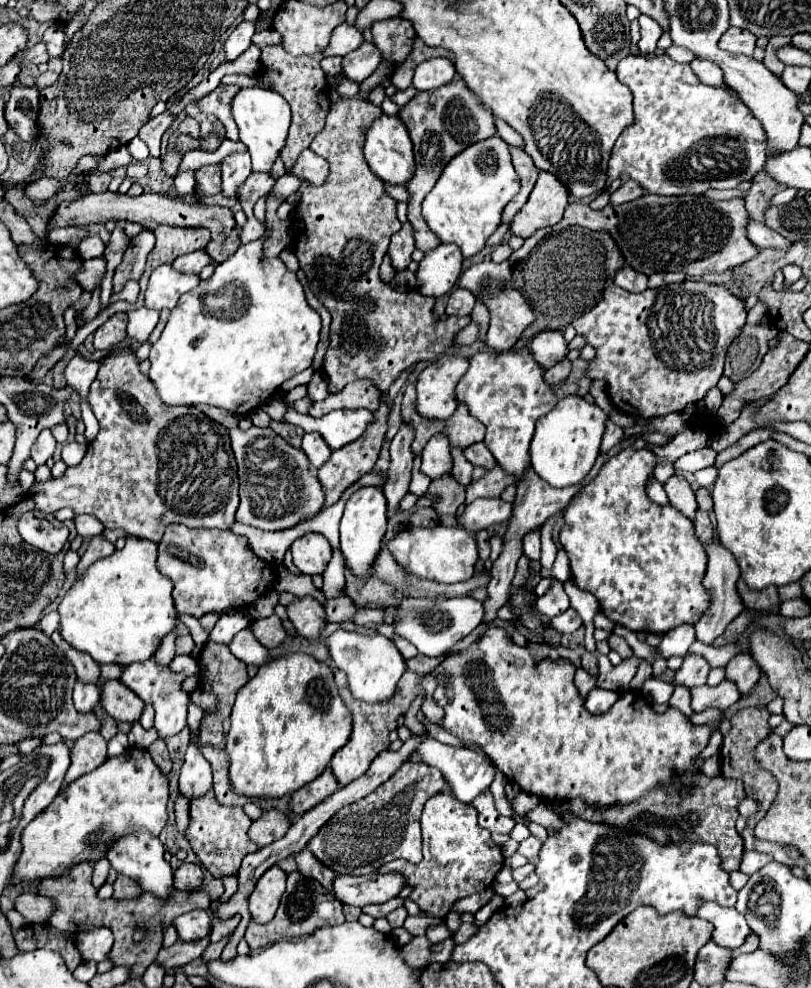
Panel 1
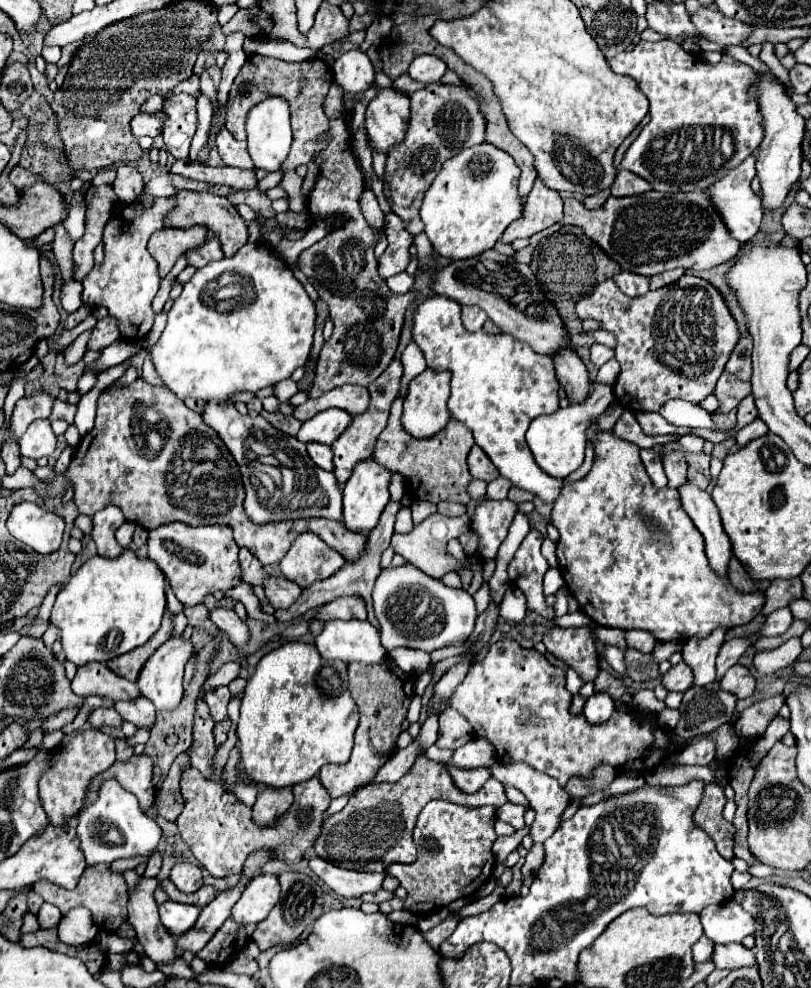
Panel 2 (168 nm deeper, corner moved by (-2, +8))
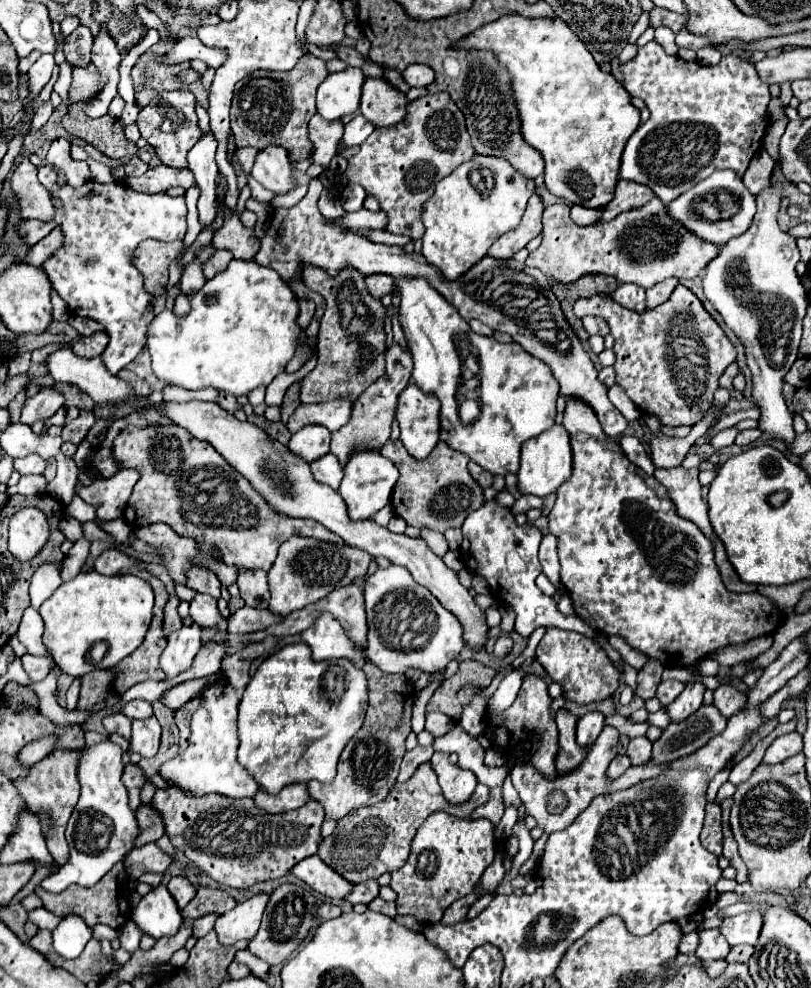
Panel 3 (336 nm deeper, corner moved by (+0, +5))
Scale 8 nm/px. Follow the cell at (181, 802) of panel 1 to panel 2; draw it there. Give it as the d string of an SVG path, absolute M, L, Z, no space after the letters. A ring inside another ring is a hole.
M184 752L184 756L180 754L174 766L170 768L166 780L162 782L162 788L156 792L156 800L150 812L152 816L162 816L168 822L174 822L184 808L184 802L180 796L180 774L182 774L180 764L188 764L188 752Z

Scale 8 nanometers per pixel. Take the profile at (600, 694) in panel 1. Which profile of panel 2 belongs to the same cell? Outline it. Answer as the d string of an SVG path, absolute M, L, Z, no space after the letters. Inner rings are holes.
M606 692L592 694L584 706L584 718L592 724L604 724L614 712L614 700Z

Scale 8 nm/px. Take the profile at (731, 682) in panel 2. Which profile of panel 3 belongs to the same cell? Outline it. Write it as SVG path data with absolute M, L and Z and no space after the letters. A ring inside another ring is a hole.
M720 685L714 691L714 705L724 717L732 717L742 705L746 705L746 693L738 691L734 685Z

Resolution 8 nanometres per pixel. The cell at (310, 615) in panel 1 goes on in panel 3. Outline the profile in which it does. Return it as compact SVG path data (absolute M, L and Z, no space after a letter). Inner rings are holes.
M240 569L238 575L240 595L246 605L254 609L268 609L270 601L270 587L266 581L266 571L262 569Z

